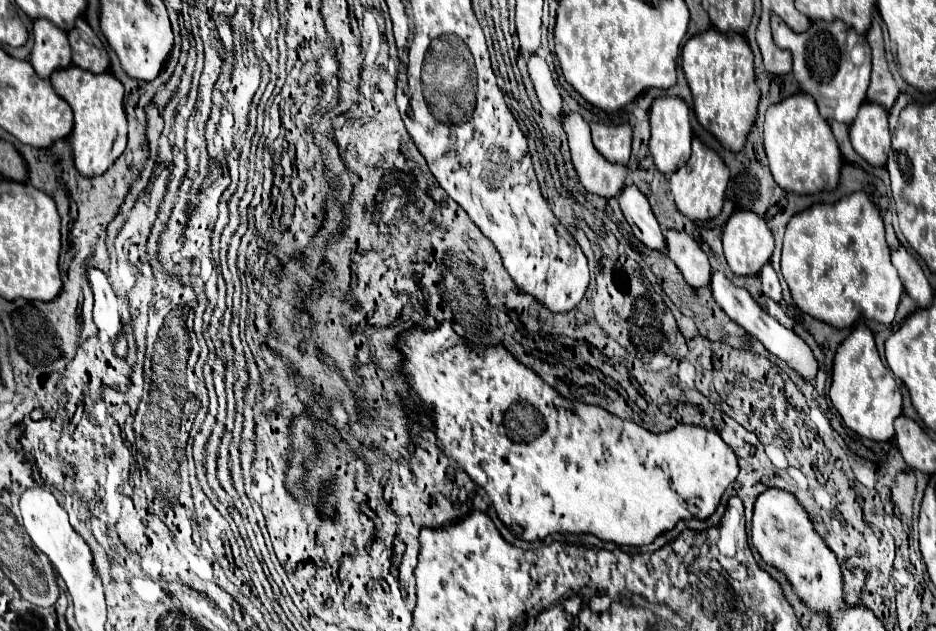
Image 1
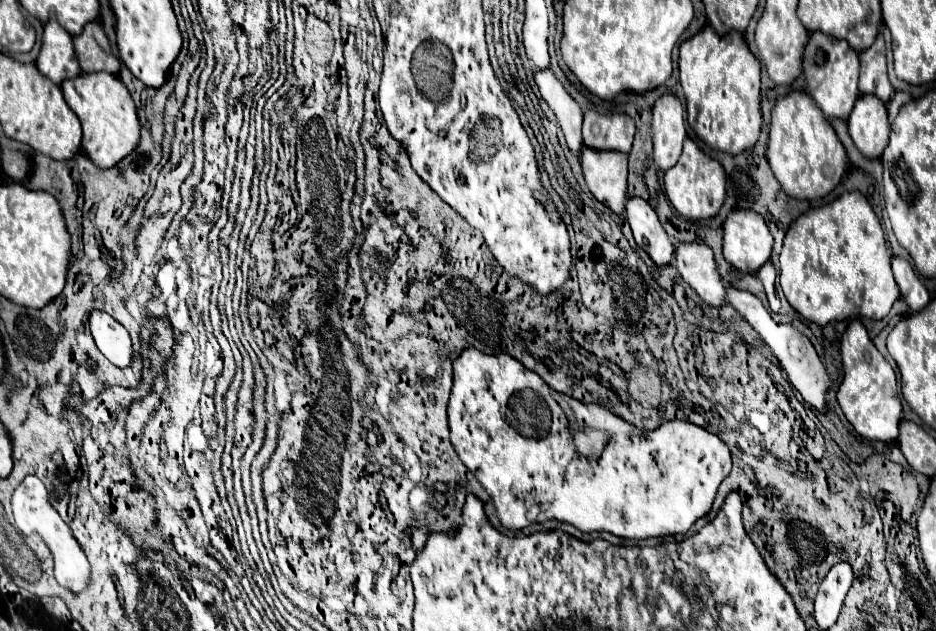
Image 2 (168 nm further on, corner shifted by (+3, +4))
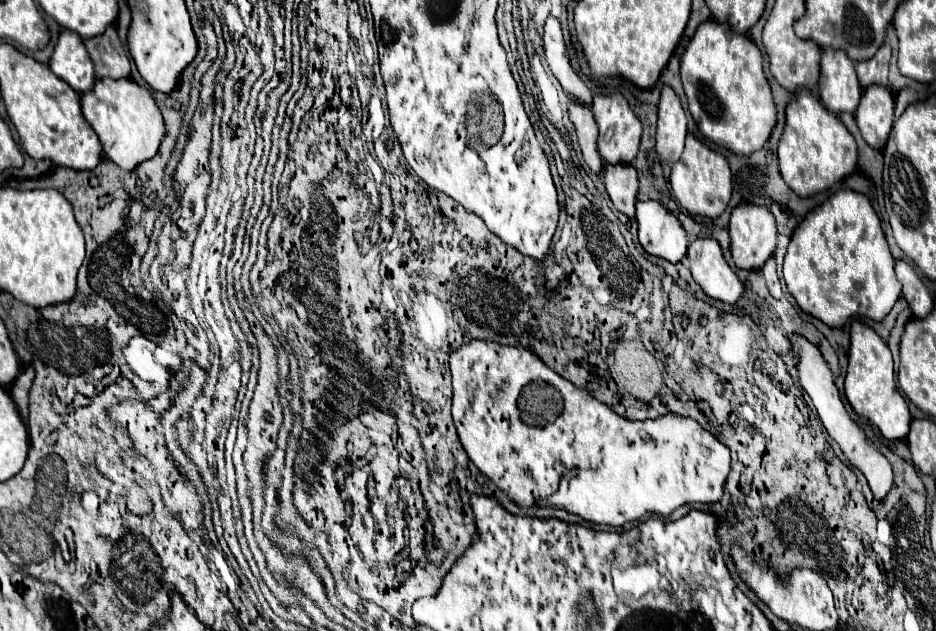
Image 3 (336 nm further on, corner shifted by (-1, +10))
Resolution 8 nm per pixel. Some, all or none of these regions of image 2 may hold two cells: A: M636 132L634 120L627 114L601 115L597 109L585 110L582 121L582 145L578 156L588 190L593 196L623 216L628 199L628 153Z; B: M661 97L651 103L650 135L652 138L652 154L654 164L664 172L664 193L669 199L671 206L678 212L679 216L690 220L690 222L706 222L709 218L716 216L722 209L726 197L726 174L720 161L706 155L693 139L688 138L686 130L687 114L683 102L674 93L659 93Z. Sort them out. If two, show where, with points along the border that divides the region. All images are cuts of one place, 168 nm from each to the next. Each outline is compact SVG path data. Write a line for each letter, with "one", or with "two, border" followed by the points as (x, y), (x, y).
A: two, border (584, 145), (602, 151), (618, 150), (627, 154)
B: two, border (687, 137), (683, 142), (680, 156), (676, 162), (663, 171)

